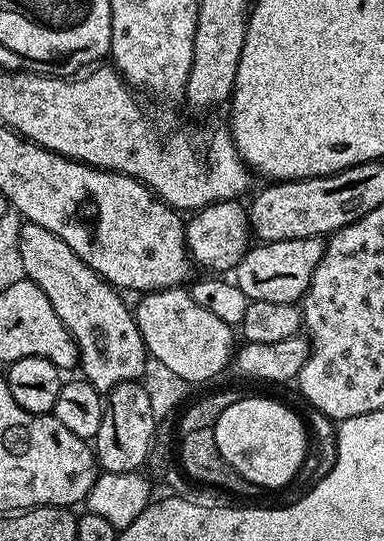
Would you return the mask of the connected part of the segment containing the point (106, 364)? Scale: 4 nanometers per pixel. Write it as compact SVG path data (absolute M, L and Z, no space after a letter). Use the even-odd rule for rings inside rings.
M23 221L17 227L19 254L25 277L38 285L48 296L48 304L60 316L64 328L78 346L81 377L100 392L109 392L121 382L136 382L143 376L148 363L146 345L140 336L138 322L121 293L98 275L60 236L40 228L40 224Z

